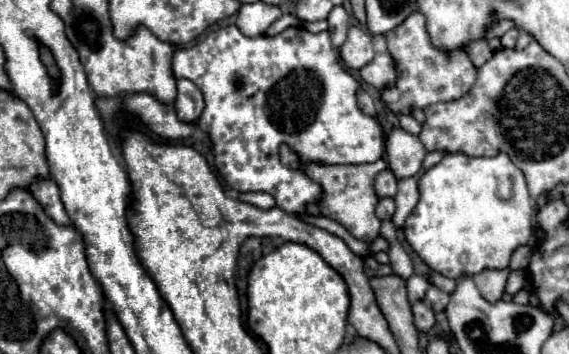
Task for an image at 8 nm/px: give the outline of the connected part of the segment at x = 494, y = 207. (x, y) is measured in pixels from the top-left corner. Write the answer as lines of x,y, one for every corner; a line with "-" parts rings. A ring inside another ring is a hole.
446,153
444,159
426,169
422,175
420,175
420,199
414,207
414,211
408,215
406,219
406,225
404,225
404,233
406,233
406,241
412,245
412,249
420,255
420,259
436,273
442,273
444,277
452,277
452,279
460,279
462,275
476,275
484,269
506,269
508,263
510,263
510,255
520,247
520,245
526,245
528,239
533,234
532,217
534,217
534,209
532,209
532,197
528,193
528,187
526,187
526,181
524,181
524,173
508,159
506,153
500,153
496,157
466,157
462,153

